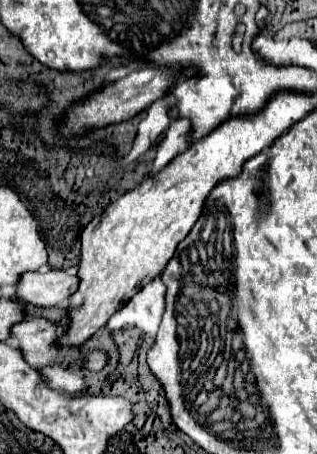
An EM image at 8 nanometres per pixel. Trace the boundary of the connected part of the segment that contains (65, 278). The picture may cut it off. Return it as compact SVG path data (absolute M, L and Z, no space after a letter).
M53 269L47 273L25 273L17 285L17 299L25 305L55 307L69 301L77 291L79 277L69 269Z

